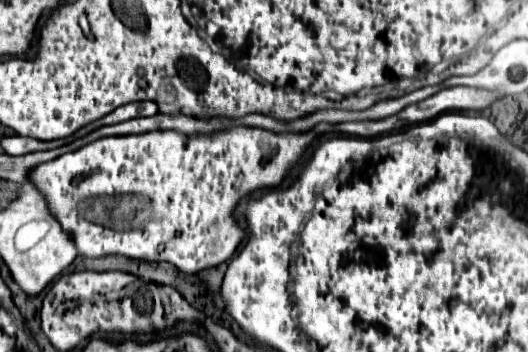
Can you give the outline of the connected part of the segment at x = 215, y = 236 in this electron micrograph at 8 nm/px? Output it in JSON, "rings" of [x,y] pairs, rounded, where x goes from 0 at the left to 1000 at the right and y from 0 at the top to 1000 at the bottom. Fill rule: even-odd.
{"rings":[[[848,247],[848,253],[837,253],[830,259],[826,270],[803,281],[803,287],[792,287],[792,293],[780,293],[773,304],[765,304],[758,321],[750,327],[739,327],[739,332],[727,332],[720,344],[655,344],[655,349],[606,349],[606,355],[595,355],[583,378],[515,378],[515,372],[504,372],[504,366],[492,366],[492,361],[462,361],[462,355],[443,355],[436,366],[424,366],[424,372],[409,372],[409,378],[371,378],[371,384],[352,384],[352,378],[337,378],[337,372],[284,372],[284,378],[269,378],[269,384],[231,384],[231,389],[193,389],[193,395],[182,395],[144,429],[133,429],[133,435],[121,435],[91,463],[80,463],[72,474],[64,474],[57,491],[53,491],[53,509],[57,520],[80,548],[80,560],[87,565],[87,582],[95,594],[95,605],[102,611],[102,622],[114,634],[114,645],[140,679],[144,690],[144,707],[148,707],[148,730],[170,730],[170,736],[186,736],[186,730],[205,730],[205,724],[231,724],[231,730],[242,730],[242,736],[273,736],[273,741],[284,741],[284,747],[326,747],[337,770],[345,776],[356,776],[356,781],[367,781],[367,776],[379,776],[386,764],[398,764],[398,759],[409,759],[417,747],[424,747],[428,736],[439,730],[439,719],[447,713],[451,690],[458,685],[462,673],[462,656],[443,634],[439,622],[439,594],[447,588],[447,577],[485,543],[485,537],[496,537],[496,531],[523,531],[530,526],[530,514],[538,509],[538,497],[545,491],[545,480],[561,463],[561,452],[576,435],[576,423],[606,384],[621,384],[621,378],[655,378],[655,384],[674,384],[674,389],[712,389],[712,384],[723,384],[723,378],[735,378],[735,372],[758,372],[773,355],[784,355],[784,349],[803,349],[803,344],[814,344],[822,332],[830,332],[833,321],[845,321],[845,315],[913,315],[917,298],[928,298],[928,264],[920,253],[898,253],[898,247]],[[231,560],[246,560],[246,571],[269,571],[269,588],[254,588],[254,611],[239,611],[239,588],[227,582]]]}

